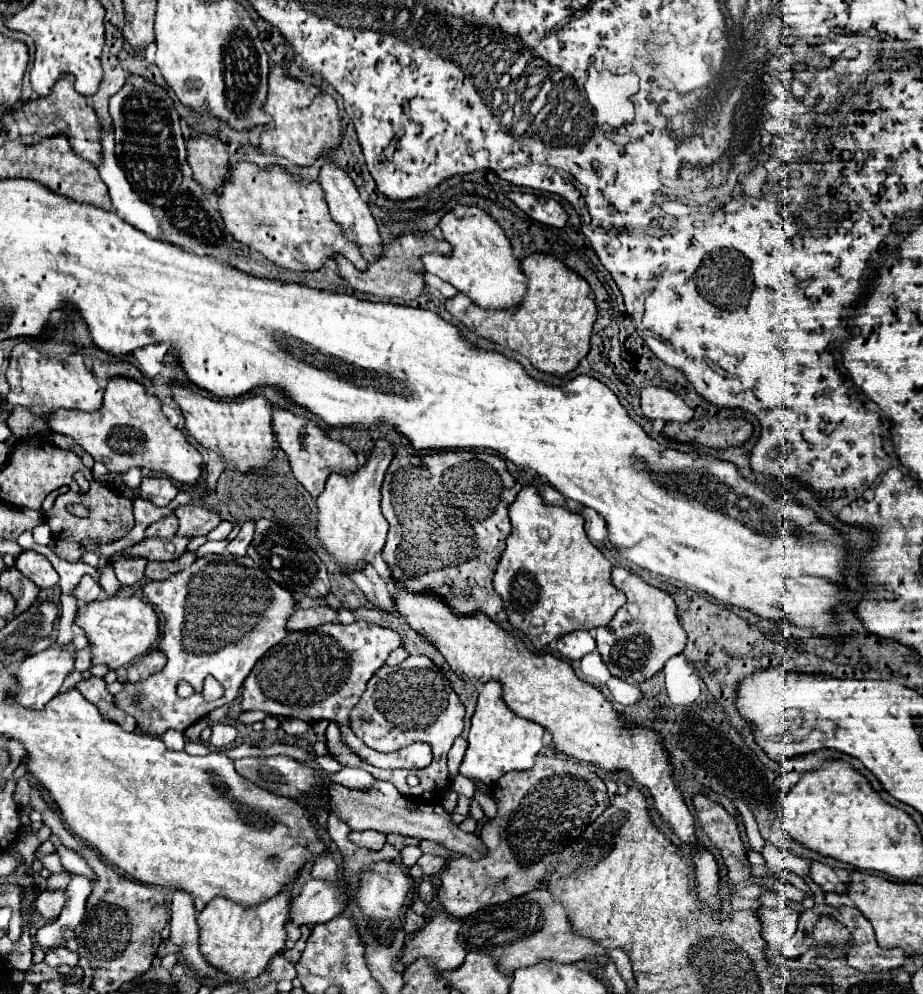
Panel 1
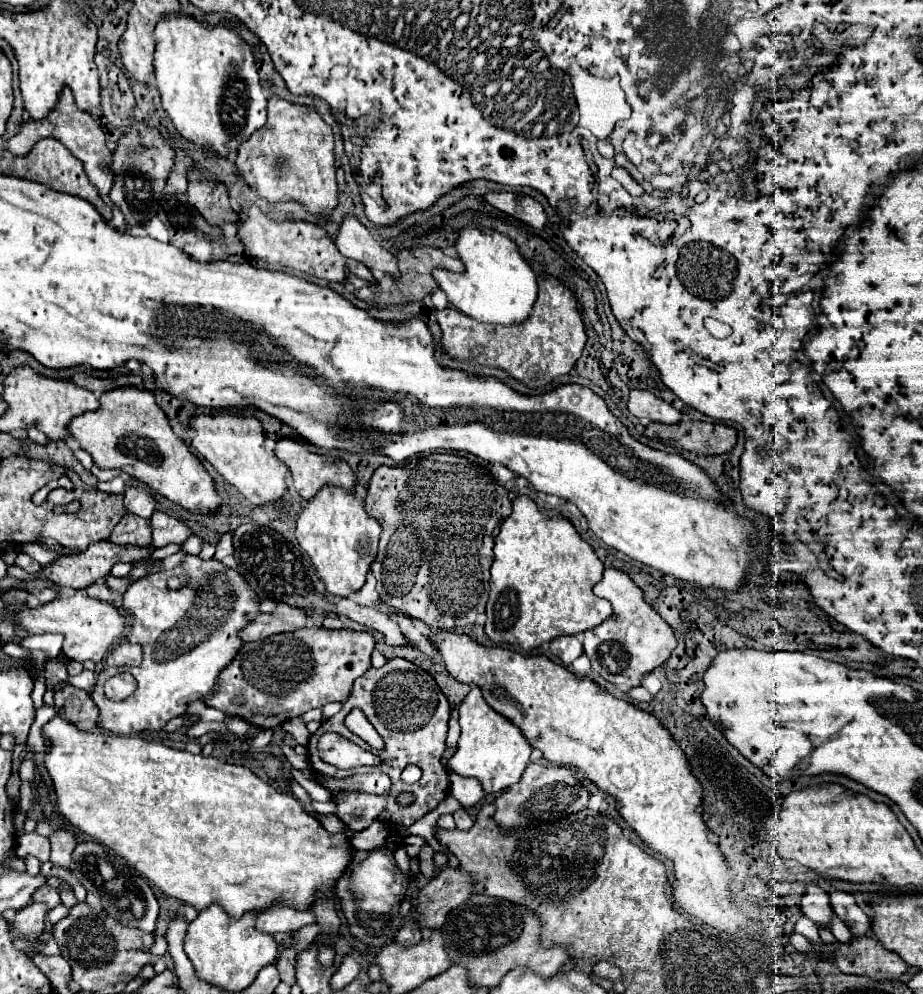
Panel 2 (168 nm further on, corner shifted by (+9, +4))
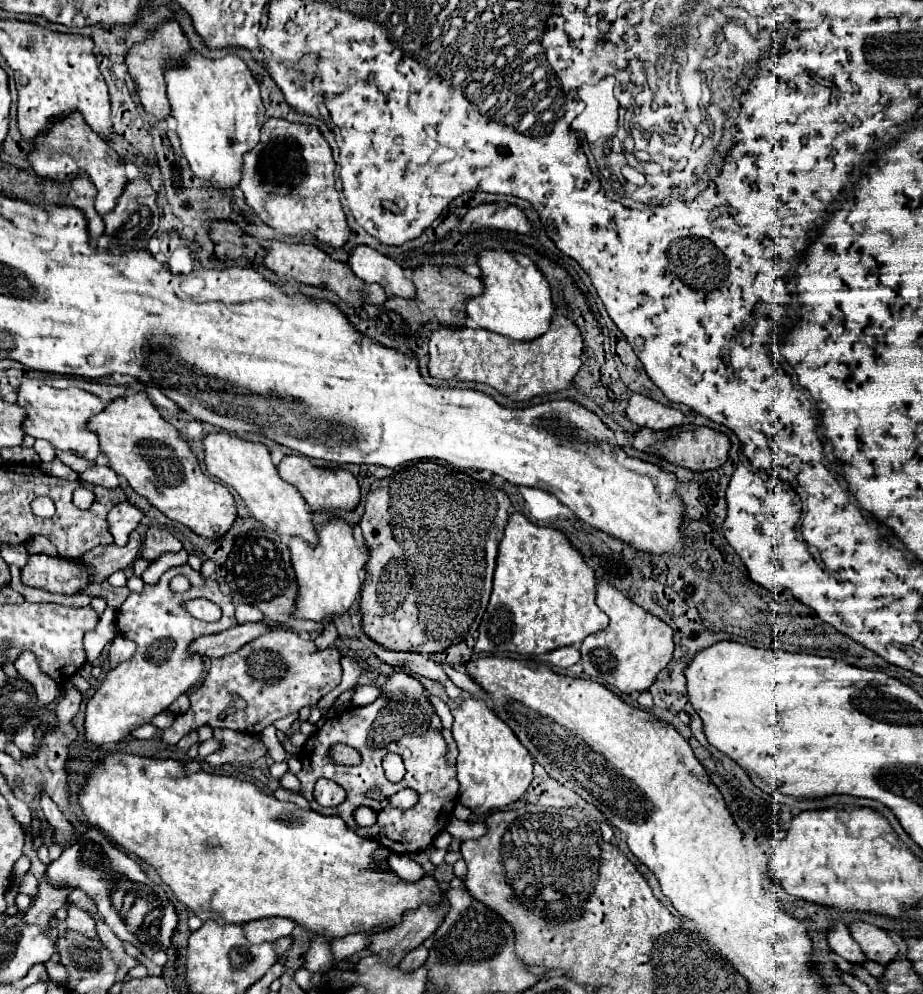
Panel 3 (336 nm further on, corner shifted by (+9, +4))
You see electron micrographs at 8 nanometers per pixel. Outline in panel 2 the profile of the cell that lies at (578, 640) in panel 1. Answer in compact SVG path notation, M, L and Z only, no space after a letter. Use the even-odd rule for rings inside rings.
M562 635L562 637L554 639L550 643L550 651L552 651L554 657L558 657L566 665L570 665L576 657L580 657L584 653L582 651L582 643L574 635Z

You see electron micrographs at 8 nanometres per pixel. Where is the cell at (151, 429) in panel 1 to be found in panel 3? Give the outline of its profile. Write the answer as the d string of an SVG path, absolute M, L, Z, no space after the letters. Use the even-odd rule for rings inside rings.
M144 391L110 401L102 413L88 421L88 429L98 435L100 451L108 457L108 467L124 475L130 487L166 517L206 539L218 539L232 527L236 505L230 491L202 473L188 443L180 439L178 429L160 415Z

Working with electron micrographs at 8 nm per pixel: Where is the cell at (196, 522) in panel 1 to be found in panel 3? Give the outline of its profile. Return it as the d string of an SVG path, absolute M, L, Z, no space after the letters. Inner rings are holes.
M150 527L144 535L144 545L142 545L142 557L154 561L166 551L180 551L182 543L180 539L174 537L170 529L162 527Z

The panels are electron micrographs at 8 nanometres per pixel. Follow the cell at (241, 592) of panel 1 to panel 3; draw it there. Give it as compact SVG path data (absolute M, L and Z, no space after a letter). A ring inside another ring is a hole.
M188 563L180 567L168 569L158 583L144 585L142 593L130 593L128 599L116 613L116 625L120 635L136 641L138 649L132 661L122 663L106 673L102 685L90 697L86 705L86 741L92 747L100 747L106 743L118 743L128 737L134 729L144 723L152 723L152 719L166 711L180 695L188 693L192 687L200 683L204 673L204 657L200 653L188 653L190 643L196 637L220 633L236 625L236 607L228 593L222 593L220 585L212 577L204 577L200 571L194 571ZM174 575L188 575L190 577L190 591L186 593L172 593L168 589L168 581ZM206 597L214 601L222 609L222 617L214 623L200 621L192 617L184 609L186 599Z

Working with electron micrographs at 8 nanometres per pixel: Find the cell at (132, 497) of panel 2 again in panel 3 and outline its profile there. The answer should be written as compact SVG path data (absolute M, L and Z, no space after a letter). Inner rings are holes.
M128 501L118 503L110 513L108 513L108 523L110 523L110 531L114 535L114 543L116 545L124 545L128 543L128 535L130 531L134 531L138 527L138 523L142 521L144 511Z

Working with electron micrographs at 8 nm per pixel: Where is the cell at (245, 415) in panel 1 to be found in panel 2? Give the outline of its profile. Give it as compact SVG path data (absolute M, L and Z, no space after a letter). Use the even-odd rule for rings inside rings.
M196 415L192 419L192 429L196 437L192 447L230 483L234 485L252 505L278 503L288 485L286 473L288 467L282 465L274 455L264 447L264 431L256 417L238 417L238 415Z

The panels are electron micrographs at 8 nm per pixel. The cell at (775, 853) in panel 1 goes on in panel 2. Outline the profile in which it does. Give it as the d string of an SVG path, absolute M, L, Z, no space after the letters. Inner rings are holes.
M806 885L806 895L802 897L802 913L818 927L830 929L832 927L832 907L828 893L818 885Z

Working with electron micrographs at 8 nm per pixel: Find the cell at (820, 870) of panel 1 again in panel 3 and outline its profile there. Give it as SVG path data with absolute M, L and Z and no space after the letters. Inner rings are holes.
M856 919L848 925L848 929L852 933L852 939L856 939L856 943L860 945L868 959L878 961L880 965L888 965L888 961L892 961L892 957L898 955L896 943L880 927Z

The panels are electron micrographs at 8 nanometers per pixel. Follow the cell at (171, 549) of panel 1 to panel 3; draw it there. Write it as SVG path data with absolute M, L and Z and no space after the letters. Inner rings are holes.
M30 555L26 567L22 569L22 583L38 587L50 593L80 593L90 583L90 567L80 565L80 559L50 557L50 555Z

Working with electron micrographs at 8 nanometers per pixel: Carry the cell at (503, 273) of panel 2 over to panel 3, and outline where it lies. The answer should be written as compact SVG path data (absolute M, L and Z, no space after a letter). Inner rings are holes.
M486 249L478 253L478 267L482 271L484 291L464 301L466 315L482 329L496 331L510 339L536 339L540 337L552 319L554 305L548 281L538 267L522 253Z

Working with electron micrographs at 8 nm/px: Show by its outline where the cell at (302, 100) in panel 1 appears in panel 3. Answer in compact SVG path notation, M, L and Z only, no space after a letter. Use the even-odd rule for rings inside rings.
M270 117L262 125L260 143L244 155L240 189L258 217L284 235L312 233L322 243L342 247L350 229L334 187L334 159L328 141L316 125L290 123Z

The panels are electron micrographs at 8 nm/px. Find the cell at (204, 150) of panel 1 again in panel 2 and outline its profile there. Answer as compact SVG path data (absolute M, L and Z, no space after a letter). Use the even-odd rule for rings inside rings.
M188 171L190 183L188 183L188 201L202 213L202 217L214 225L220 227L222 223L238 223L240 217L230 205L230 197L226 193L226 187L216 181L200 181L200 173Z

